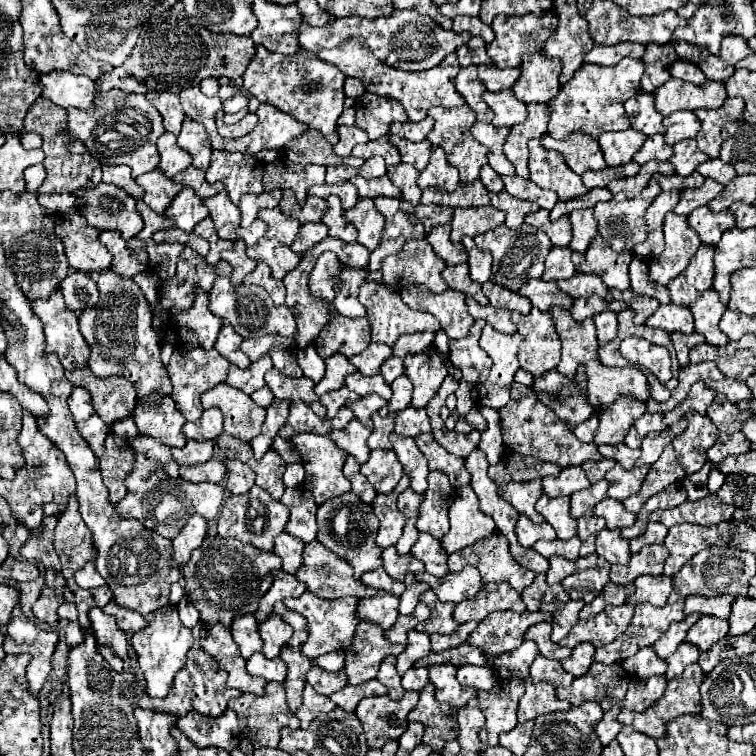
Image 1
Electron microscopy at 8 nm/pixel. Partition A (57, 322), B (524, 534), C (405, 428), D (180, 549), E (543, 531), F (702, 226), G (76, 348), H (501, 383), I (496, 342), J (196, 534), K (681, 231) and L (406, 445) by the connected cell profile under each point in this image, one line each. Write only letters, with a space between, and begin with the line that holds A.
A G
B E
C
D J
F
H I
K
L

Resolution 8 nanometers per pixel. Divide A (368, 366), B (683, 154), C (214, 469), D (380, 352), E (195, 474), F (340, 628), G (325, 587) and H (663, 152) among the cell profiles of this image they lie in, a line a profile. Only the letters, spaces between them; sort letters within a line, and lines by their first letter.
A D
B
C E
F
G
H

